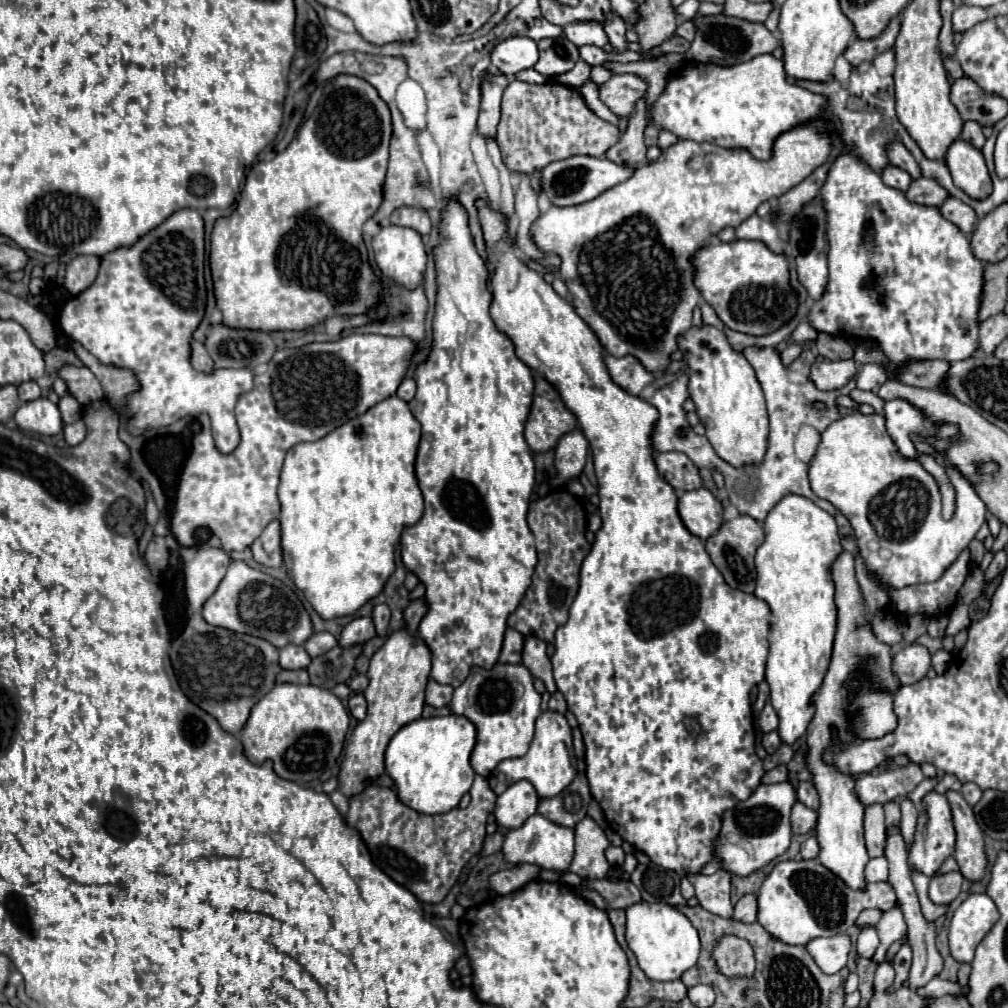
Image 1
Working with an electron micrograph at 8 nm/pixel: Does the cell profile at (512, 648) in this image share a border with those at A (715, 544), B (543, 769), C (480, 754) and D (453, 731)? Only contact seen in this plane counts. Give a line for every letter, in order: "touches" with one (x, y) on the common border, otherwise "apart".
A: apart
B: apart
C: touches (510, 663)
D: apart

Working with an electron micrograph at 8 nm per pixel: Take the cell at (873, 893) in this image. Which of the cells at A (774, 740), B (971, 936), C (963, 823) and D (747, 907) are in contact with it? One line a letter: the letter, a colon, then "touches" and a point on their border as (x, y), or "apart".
A: apart
B: apart
C: apart
D: touches (757, 907)

